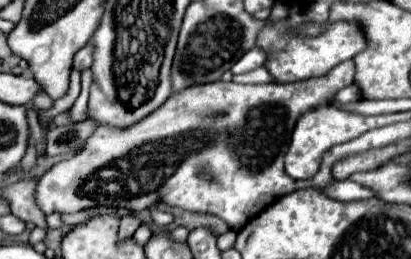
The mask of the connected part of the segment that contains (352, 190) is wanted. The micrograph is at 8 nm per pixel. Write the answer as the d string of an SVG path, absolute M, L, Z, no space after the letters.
M351 180L333 182L333 184L329 184L327 188L323 188L321 192L327 194L329 198L333 198L333 200L341 200L341 202L377 198L377 192L375 192L375 190L371 190L371 188L367 188L367 186L361 186L361 184L355 184L355 182L351 182Z

